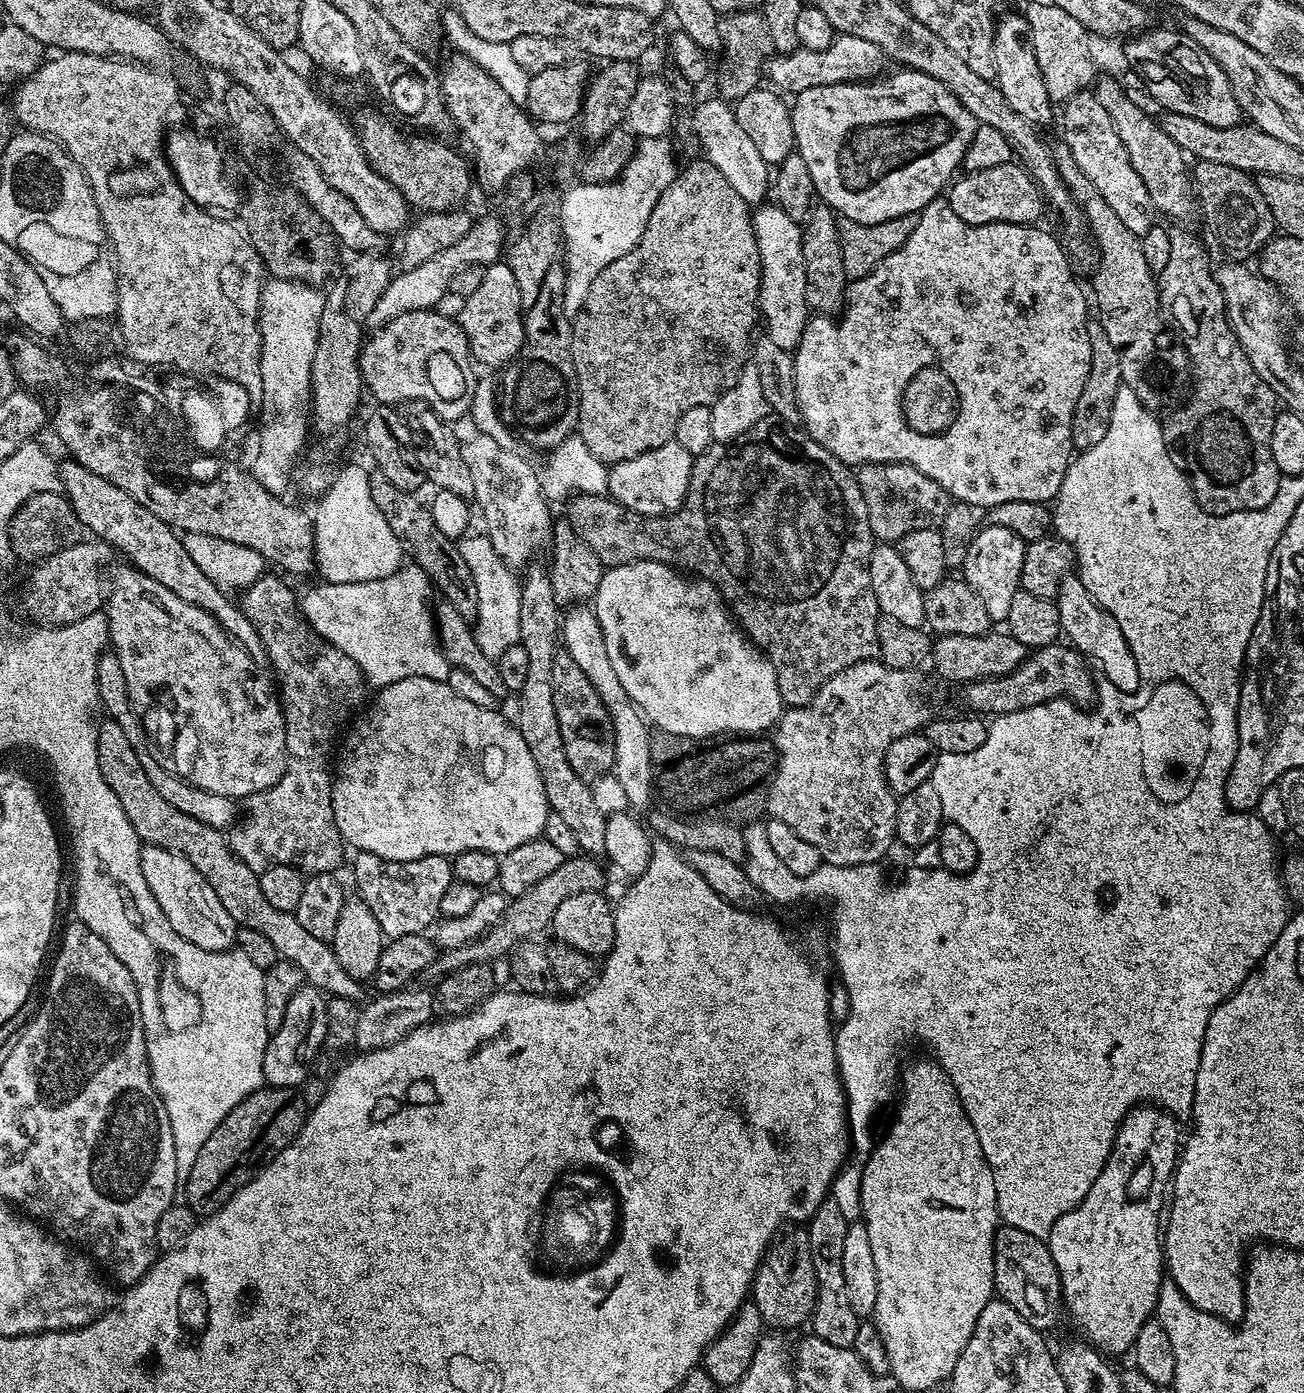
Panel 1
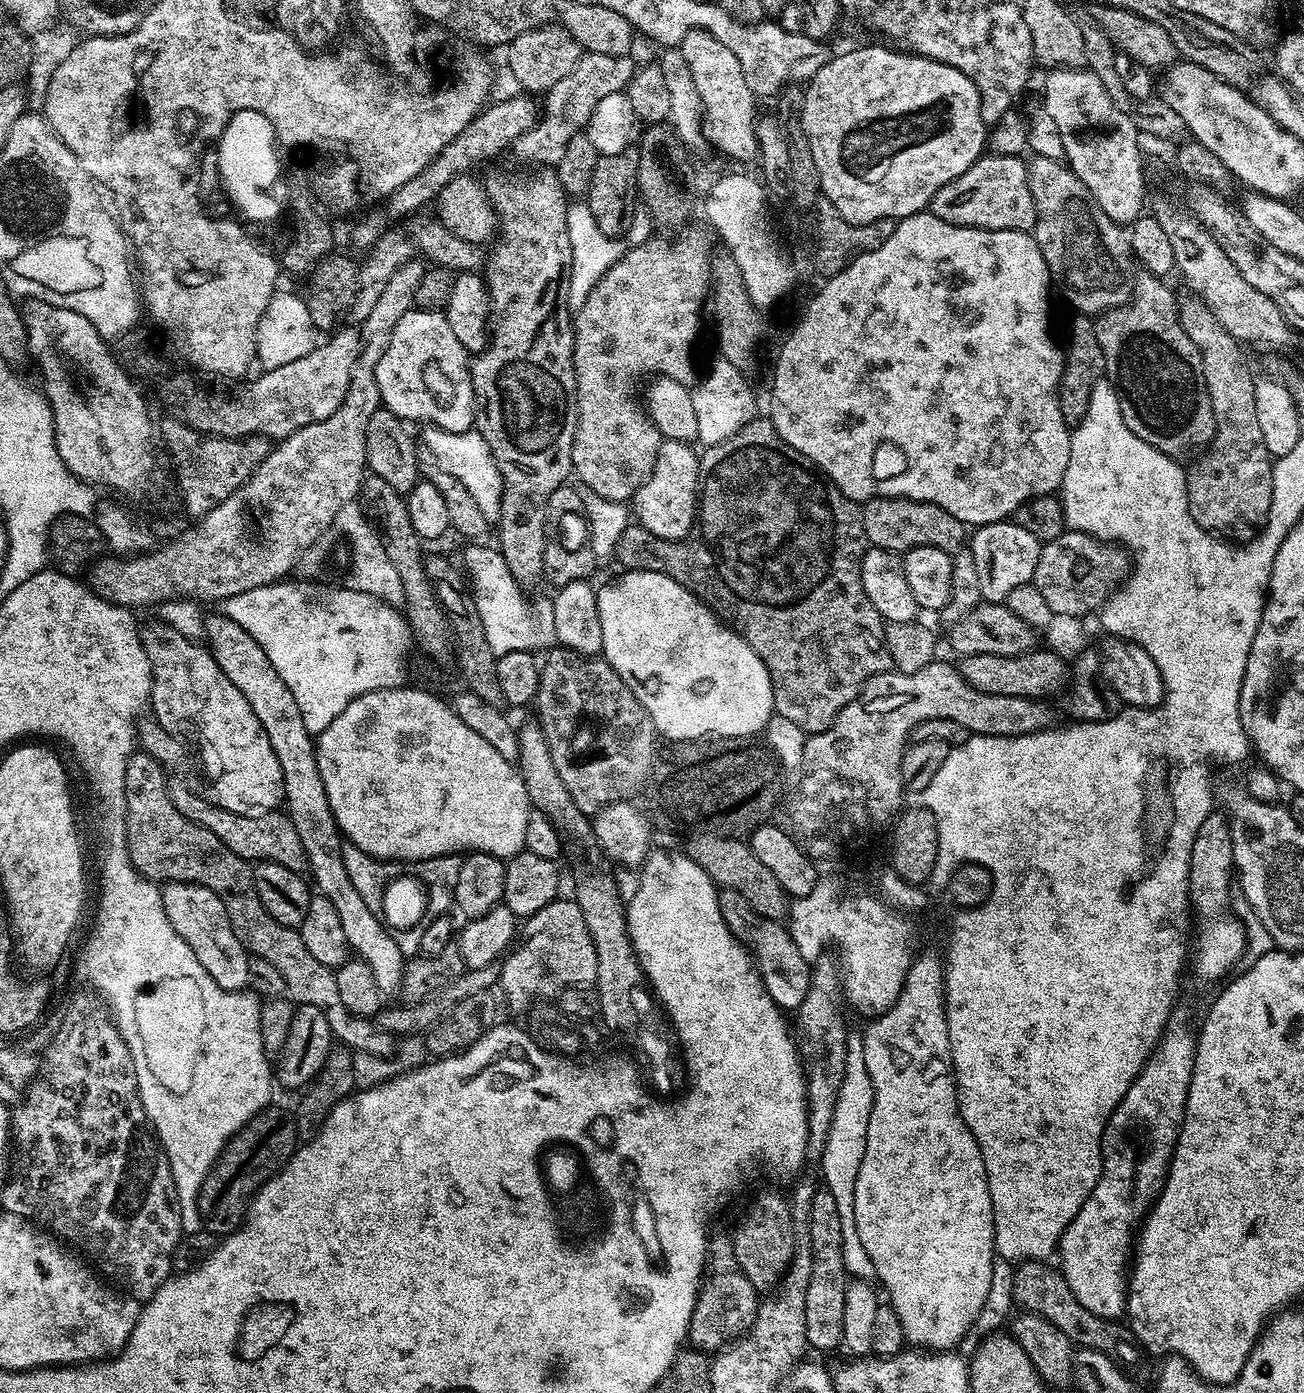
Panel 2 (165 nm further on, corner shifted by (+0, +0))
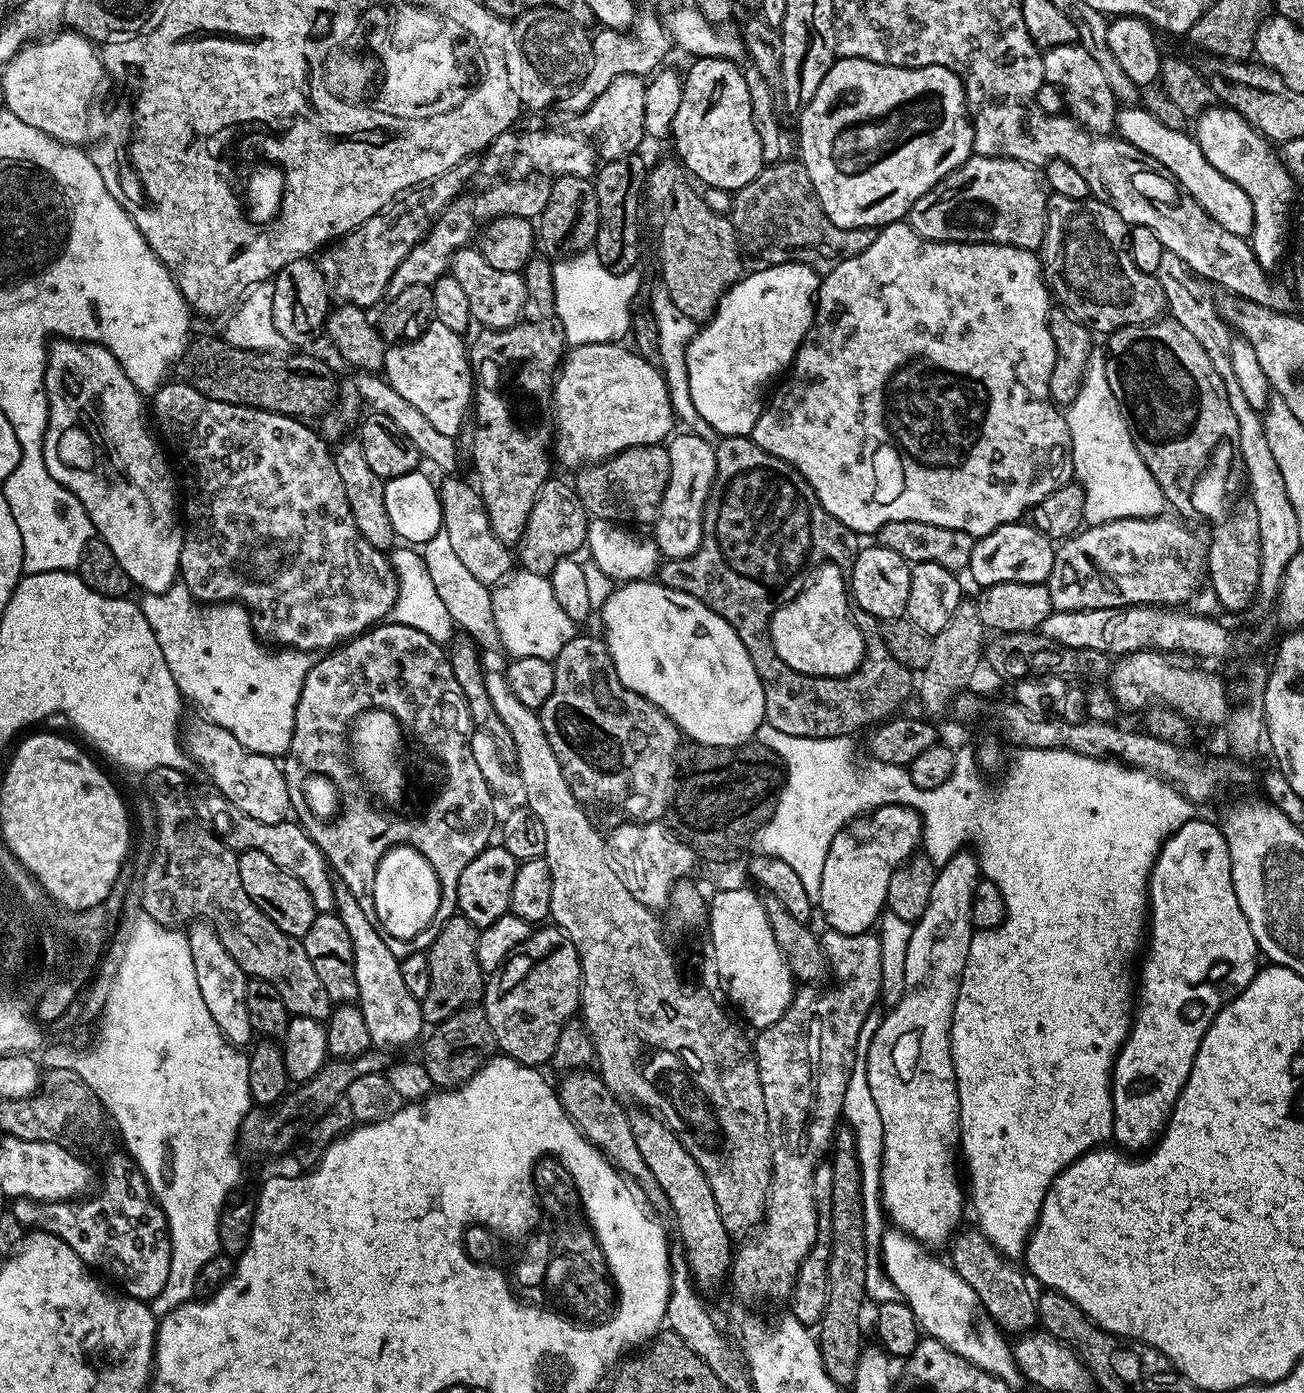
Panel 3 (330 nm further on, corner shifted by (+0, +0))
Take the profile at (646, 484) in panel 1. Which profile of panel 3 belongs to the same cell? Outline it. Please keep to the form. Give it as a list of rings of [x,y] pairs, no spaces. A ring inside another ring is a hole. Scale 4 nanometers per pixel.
[[[691,434],[673,435],[666,447],[670,454],[670,482],[654,521],[654,539],[661,557],[669,560],[686,558],[698,550],[704,533],[704,507],[712,493],[716,477],[716,450],[709,441]]]

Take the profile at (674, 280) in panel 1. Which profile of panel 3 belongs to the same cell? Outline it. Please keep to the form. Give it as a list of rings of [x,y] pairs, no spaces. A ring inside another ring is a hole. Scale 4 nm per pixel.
[[[663,443],[628,448],[597,464],[583,465],[575,476],[576,493],[589,517],[625,526],[651,525],[660,512],[666,482],[670,482],[670,454]]]

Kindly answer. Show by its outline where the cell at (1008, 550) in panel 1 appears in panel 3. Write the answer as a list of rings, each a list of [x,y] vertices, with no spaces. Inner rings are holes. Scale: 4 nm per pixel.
[[[1017,522],[998,526],[998,530],[979,537],[970,554],[966,572],[972,575],[973,582],[980,588],[989,588],[1002,582],[1042,584],[1047,581],[1055,557],[1053,541],[1046,539],[1031,523]]]

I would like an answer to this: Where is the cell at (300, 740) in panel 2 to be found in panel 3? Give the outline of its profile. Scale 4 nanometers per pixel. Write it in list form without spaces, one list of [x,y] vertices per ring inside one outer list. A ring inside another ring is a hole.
[[[337,887],[335,913],[342,918],[342,926],[346,926],[350,933],[350,946],[354,946],[354,978],[358,978],[356,1000],[362,1016],[366,1018],[366,1030],[370,1030],[373,1045],[380,1050],[410,1047],[416,1039],[421,1039],[426,1025],[420,1000],[410,994],[402,980],[401,961],[383,942],[382,931],[374,923],[373,917],[358,906],[358,898],[354,898],[346,887]]]

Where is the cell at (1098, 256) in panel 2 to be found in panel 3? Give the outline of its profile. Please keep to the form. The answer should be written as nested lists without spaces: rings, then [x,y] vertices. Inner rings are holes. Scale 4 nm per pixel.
[[[1055,194],[1048,197],[1048,229],[1044,235],[1044,244],[1038,250],[1044,279],[1051,295],[1076,319],[1098,334],[1107,334],[1126,325],[1152,323],[1167,309],[1167,298],[1157,277],[1139,270],[1130,256],[1129,231],[1130,226],[1121,215],[1101,200],[1075,200]]]

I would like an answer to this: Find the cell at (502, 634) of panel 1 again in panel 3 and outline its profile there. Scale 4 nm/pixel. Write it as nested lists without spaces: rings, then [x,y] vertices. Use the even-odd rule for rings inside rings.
[[[516,570],[492,592],[494,620],[500,635],[503,651],[515,658],[546,658],[555,661],[556,655],[577,635],[577,625],[558,606],[549,577]]]

